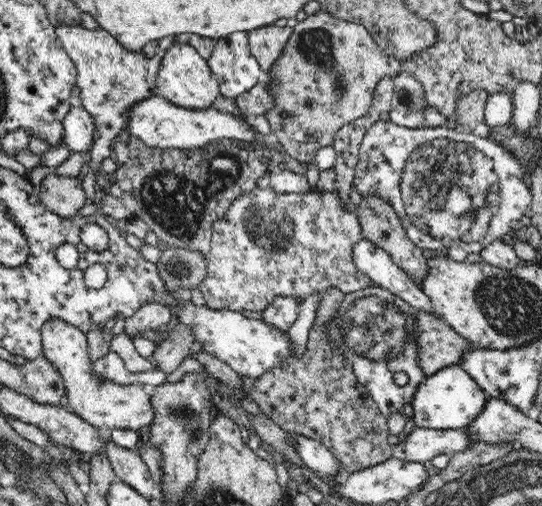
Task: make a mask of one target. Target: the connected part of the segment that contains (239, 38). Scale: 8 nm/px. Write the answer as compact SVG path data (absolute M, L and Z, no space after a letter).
M232 32L217 39L207 63L219 80L219 92L226 98L235 99L260 80L261 66L252 54L247 32Z

